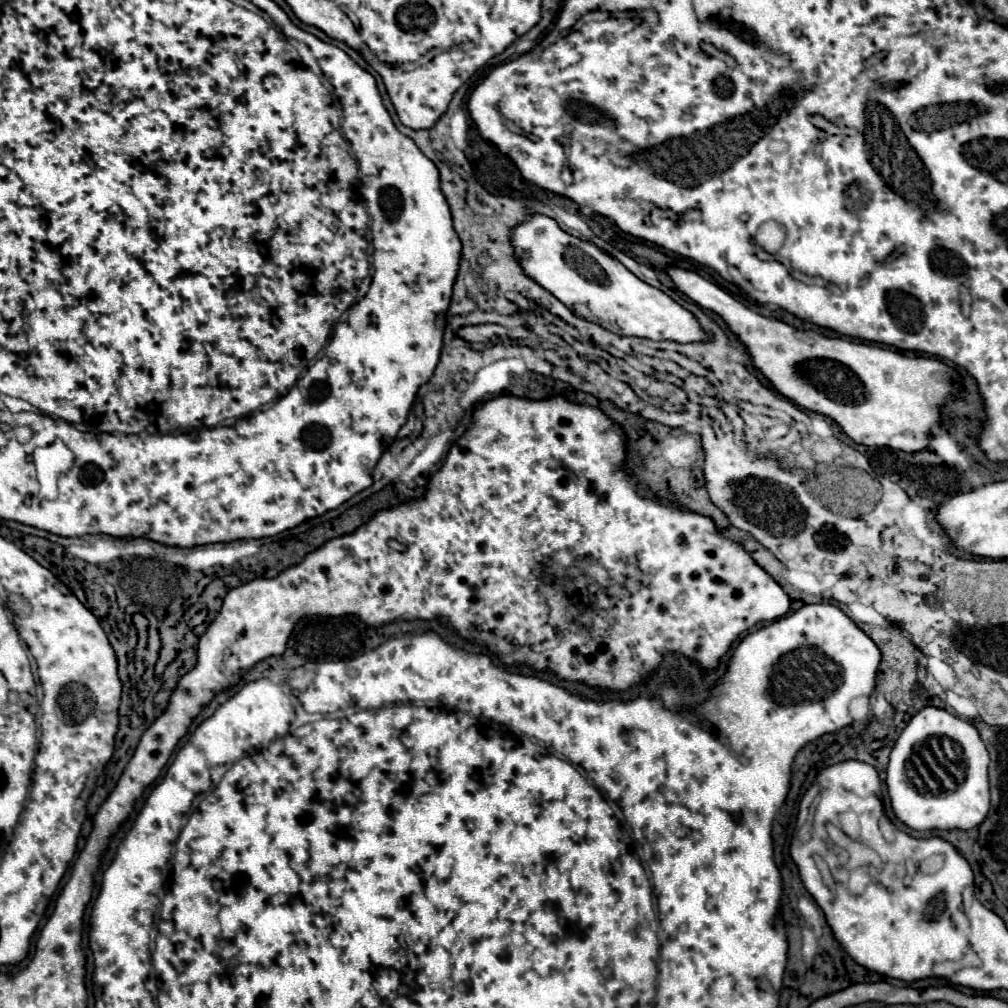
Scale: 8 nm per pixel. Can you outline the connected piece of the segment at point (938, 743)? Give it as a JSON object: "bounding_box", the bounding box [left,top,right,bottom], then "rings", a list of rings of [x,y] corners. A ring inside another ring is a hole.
{"bounding_box":[887,706,990,830],"rings":[[[927,706],[917,712],[907,728],[901,732],[893,746],[887,768],[887,790],[891,806],[901,822],[913,830],[971,830],[979,826],[990,810],[990,785],[987,780],[989,754],[977,732],[977,728],[959,716],[949,714],[943,708]],[[911,754],[921,754],[939,782],[939,794],[919,792],[905,772],[905,764]]]}

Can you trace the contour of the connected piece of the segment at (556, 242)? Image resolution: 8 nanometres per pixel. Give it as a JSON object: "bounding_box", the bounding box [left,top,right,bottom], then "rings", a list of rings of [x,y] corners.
{"bounding_box":[513,214,711,344],"rings":[[[535,214],[513,228],[513,246],[515,258],[529,278],[549,290],[571,312],[611,330],[613,334],[649,338],[653,342],[671,340],[677,344],[711,340],[711,334],[701,328],[695,314],[659,288],[639,280],[619,260],[605,254],[595,244],[563,232],[549,216]]]}

